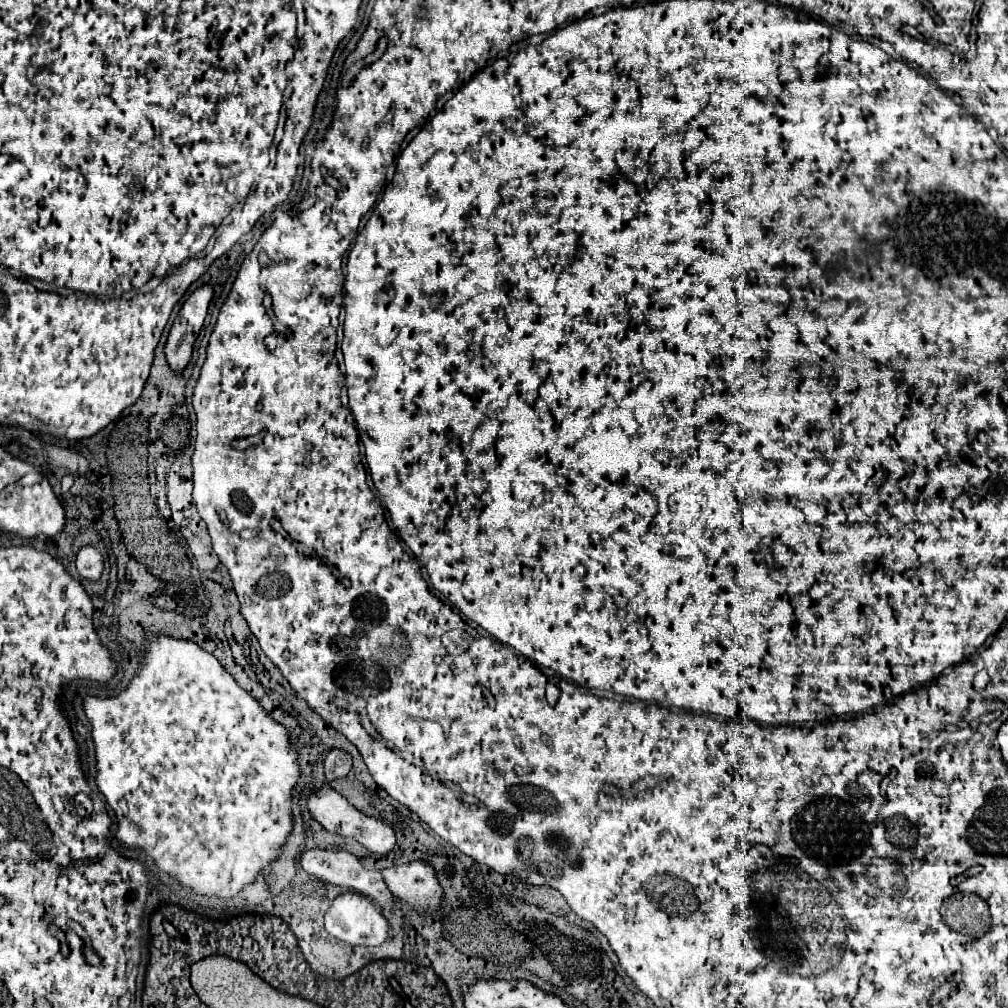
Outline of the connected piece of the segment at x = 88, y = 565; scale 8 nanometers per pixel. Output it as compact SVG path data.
M82 547L76 557L76 569L86 579L100 579L102 575L102 555L94 547Z

